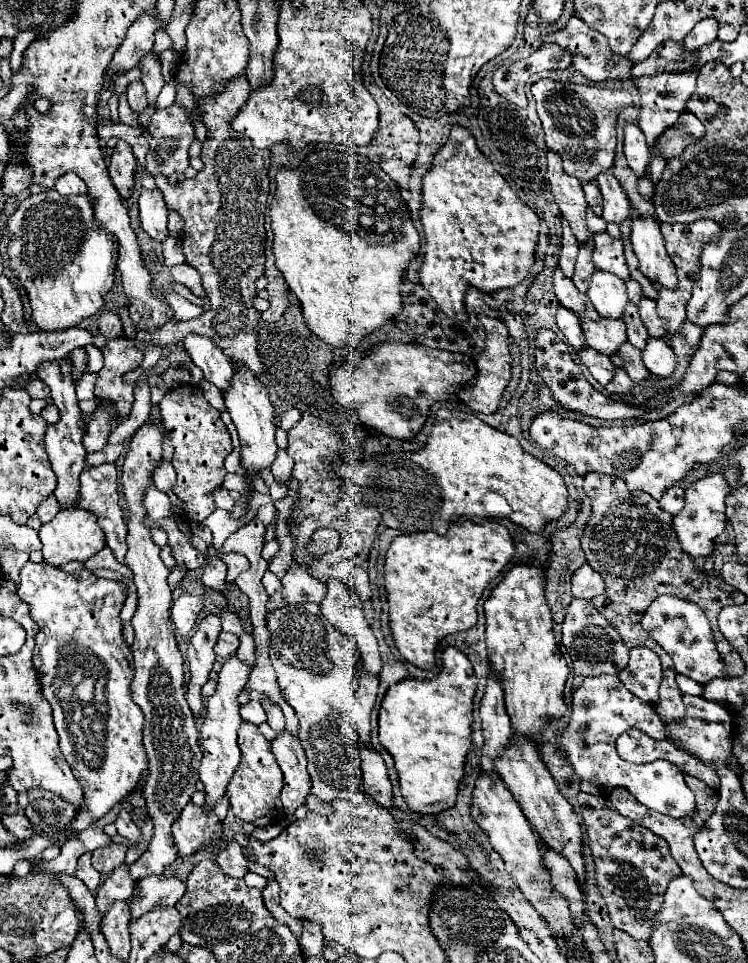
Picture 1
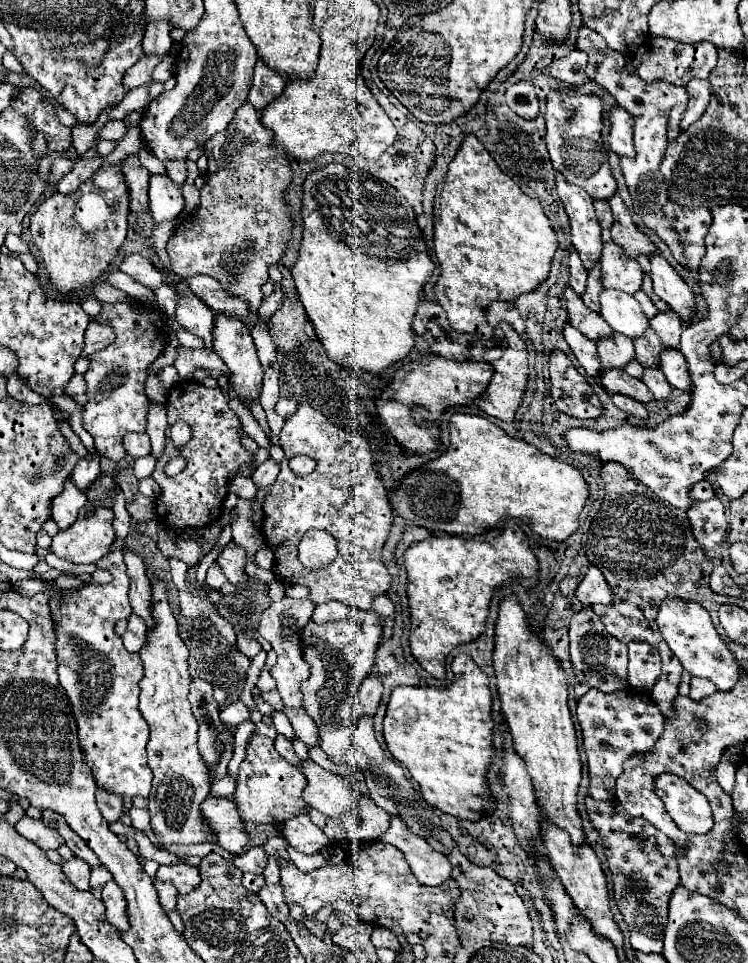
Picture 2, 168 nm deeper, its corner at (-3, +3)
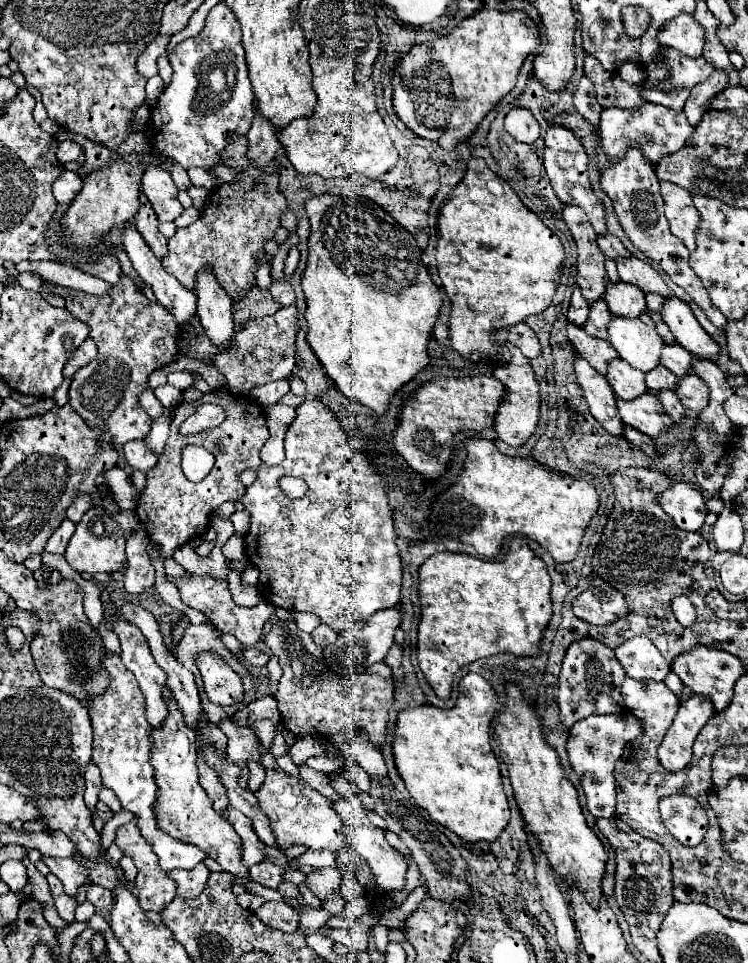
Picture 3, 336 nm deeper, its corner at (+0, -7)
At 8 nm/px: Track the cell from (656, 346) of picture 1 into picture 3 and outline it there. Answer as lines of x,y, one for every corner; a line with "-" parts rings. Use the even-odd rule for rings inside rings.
685,375
675,383
675,395
683,403
683,407
691,411
701,411
701,407
707,405
709,391
707,385
697,375

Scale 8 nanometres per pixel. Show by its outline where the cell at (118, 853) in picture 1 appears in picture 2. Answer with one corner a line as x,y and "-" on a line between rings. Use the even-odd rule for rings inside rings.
100,865
98,869
92,869
92,873
90,873
90,891
96,891
96,889
100,889
106,881
110,881
112,877
110,877
110,871
106,871
104,869
104,865

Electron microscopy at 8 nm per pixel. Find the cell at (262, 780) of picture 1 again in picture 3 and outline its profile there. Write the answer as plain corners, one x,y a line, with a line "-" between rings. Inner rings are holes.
267,769
265,781
259,787
259,791
255,791
255,797
259,801
259,809
267,813
271,831
281,849
289,849
291,845
307,845
309,849
329,849
329,851
347,847
343,823
339,815
333,811
331,803
323,795
319,795
313,787
309,787
305,781
285,773
283,769

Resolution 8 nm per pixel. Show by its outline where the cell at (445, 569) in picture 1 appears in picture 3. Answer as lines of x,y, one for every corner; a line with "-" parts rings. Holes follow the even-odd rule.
513,537
509,551
501,561
483,561
465,553
435,553
419,567
419,603
421,603
421,621
417,631
417,659
419,667
437,693
439,699
451,695
455,671
481,657
491,657
501,651
513,655
537,655
539,639
545,625
551,619
551,601
549,601
551,579
545,563
529,549
523,537

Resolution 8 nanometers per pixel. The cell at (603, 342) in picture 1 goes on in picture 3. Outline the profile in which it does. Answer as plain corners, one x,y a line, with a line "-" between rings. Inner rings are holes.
613,359
607,367
607,381
613,387
613,391
621,397
621,399
635,399
643,393
647,393
647,385
645,385
645,373
631,367
629,363
625,363
625,359

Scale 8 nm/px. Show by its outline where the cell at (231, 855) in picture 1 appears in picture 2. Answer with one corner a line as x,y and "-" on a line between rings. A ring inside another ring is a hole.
250,847
242,855
234,857
234,865
238,869
250,871
250,873
258,873
258,875
264,873
266,863
268,863
268,857
266,857
266,851
262,847

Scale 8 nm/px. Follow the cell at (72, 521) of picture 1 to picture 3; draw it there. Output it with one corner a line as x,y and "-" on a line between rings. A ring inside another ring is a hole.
93,507
77,523
77,529
75,529
63,557
79,573
113,573
127,559
125,557
125,539
129,537
129,533
135,525
139,525
135,511
121,511
121,513
109,515
103,507

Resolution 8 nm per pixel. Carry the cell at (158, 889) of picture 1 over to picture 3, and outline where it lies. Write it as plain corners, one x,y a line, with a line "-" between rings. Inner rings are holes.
199,863
199,867
195,867
195,869
171,871
167,875
169,875
169,879
173,879
177,883
177,895
179,897
195,899
205,887
205,881
209,877
209,869
203,863

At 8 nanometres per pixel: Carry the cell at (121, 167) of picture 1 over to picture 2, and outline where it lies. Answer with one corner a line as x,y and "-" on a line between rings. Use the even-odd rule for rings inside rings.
132,155
122,163
126,183
130,189
130,209
134,213
148,213
148,177
150,173
140,165
138,157

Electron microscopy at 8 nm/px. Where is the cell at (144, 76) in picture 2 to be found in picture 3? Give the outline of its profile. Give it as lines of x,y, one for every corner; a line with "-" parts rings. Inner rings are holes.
163,35
163,37
153,39
151,45
147,45
147,49
137,59
137,71
139,71
139,75
143,75
145,79
149,79
149,77
153,77
153,75
159,73
157,59
163,55
167,43
169,43
169,35

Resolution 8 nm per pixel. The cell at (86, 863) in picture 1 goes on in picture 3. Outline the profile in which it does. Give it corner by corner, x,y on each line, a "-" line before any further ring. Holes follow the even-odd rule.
49,873
47,875
47,881
49,881
49,889
51,889
51,895
53,895
53,901
55,901
55,907
57,907
57,913
67,921
67,923
73,923
73,913
77,909
77,899
71,899
71,895
67,895
63,891
63,885
59,883
59,879

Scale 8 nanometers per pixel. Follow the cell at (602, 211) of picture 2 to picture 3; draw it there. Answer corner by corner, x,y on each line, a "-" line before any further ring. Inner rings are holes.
607,233
607,235
599,235
597,245
599,245
599,249
601,249
607,257
611,257
611,259
627,257
627,253
629,253
629,251
623,247
621,239
615,237
615,235
611,235
611,233

